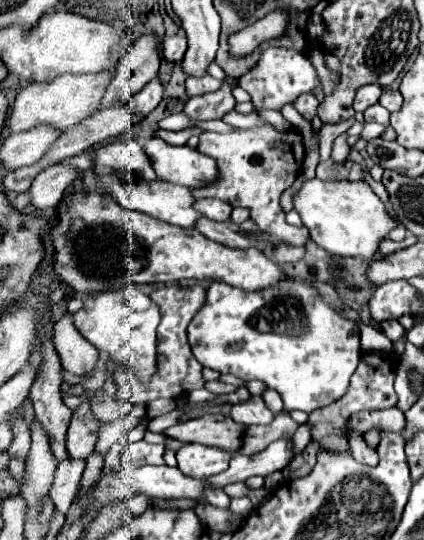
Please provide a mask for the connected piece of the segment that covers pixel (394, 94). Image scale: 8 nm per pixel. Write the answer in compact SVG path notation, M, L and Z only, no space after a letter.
M386 88L384 92L382 92L382 96L380 96L380 104L388 110L388 112L396 112L396 110L400 110L400 106L402 106L402 96L400 96L400 92L396 90L396 88Z

